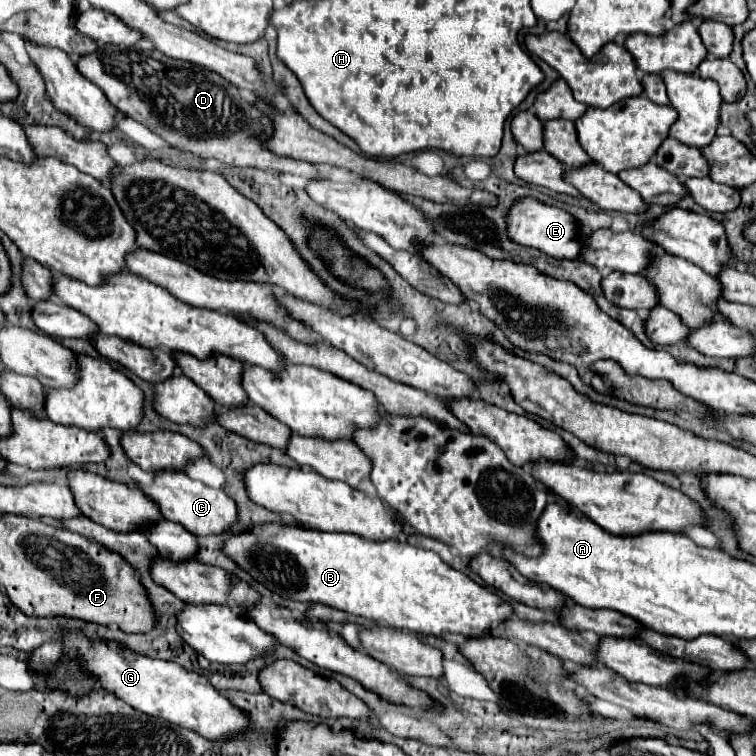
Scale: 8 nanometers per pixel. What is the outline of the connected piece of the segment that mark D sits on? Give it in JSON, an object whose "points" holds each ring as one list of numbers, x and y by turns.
{"points":[[99,45,95,53,79,59,77,67,103,89,113,107,149,127,175,149,189,151,203,159,213,157,235,167,273,169,305,179,321,179,315,165,265,149,265,141,273,135,271,117,255,105,247,91,237,89,219,73,171,59,157,49,129,49,125,45]]}

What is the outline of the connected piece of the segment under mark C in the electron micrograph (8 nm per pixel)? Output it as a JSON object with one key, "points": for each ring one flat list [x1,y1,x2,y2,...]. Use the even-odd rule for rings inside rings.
{"points":[[163,469,161,473,157,471,157,473,153,473,151,485,137,483,137,487,153,503,157,503,157,507,159,507,159,511,165,519,181,523,193,535,223,533,235,523,235,517,237,517,235,501,221,489,213,489,213,487,207,487,205,483,201,483,201,481,189,479,183,471,175,471,175,469]]}

